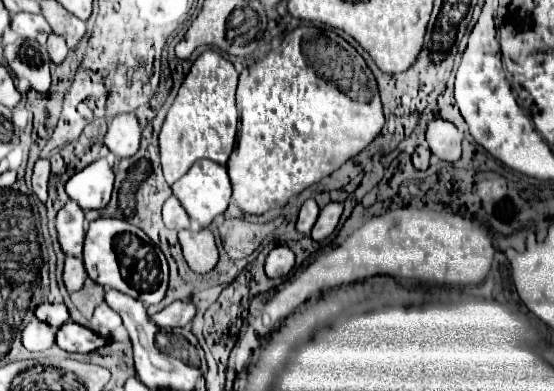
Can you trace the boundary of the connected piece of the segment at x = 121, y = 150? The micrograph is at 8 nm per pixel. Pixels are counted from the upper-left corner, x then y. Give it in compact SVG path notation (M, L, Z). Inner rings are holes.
M120 114L108 126L104 144L116 158L130 158L136 154L136 150L140 146L140 134L142 134L142 128L140 128L136 116Z

